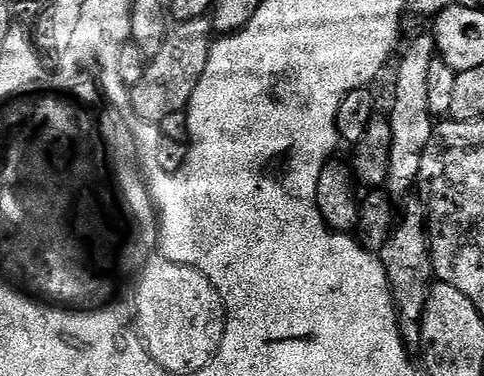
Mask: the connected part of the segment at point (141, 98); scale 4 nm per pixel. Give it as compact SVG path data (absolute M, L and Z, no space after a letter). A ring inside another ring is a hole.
M210 19L190 20L184 24L176 23L164 38L161 50L150 57L145 78L130 89L133 110L143 120L144 125L159 126L169 114L184 111L191 103L205 68L209 62L209 54L213 43L213 24Z

